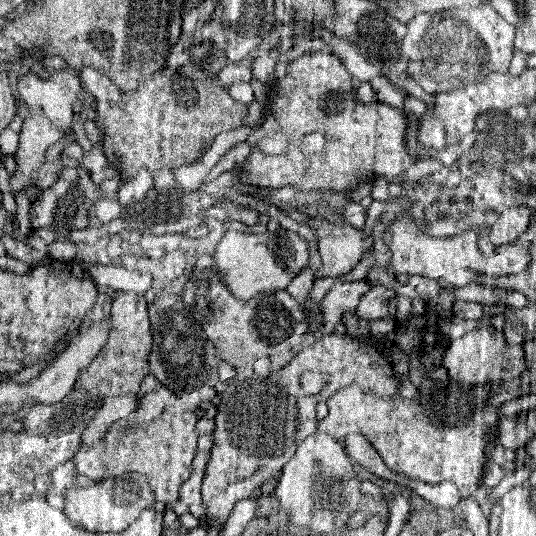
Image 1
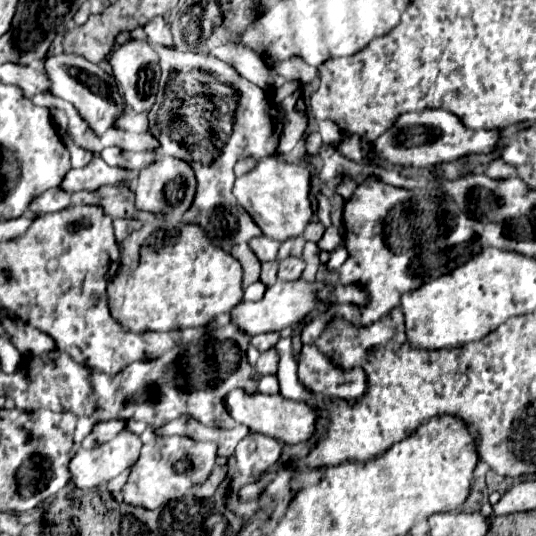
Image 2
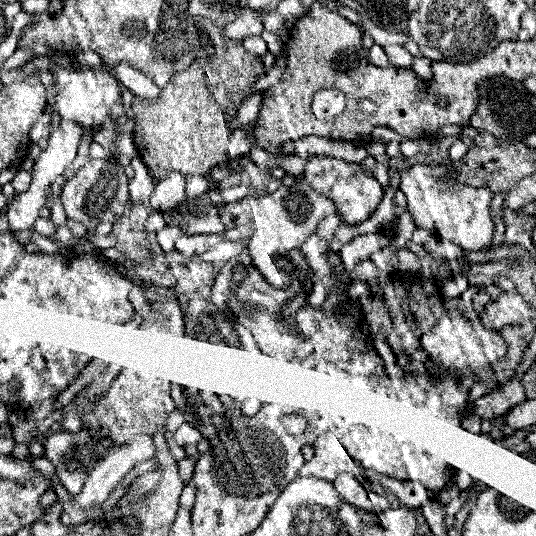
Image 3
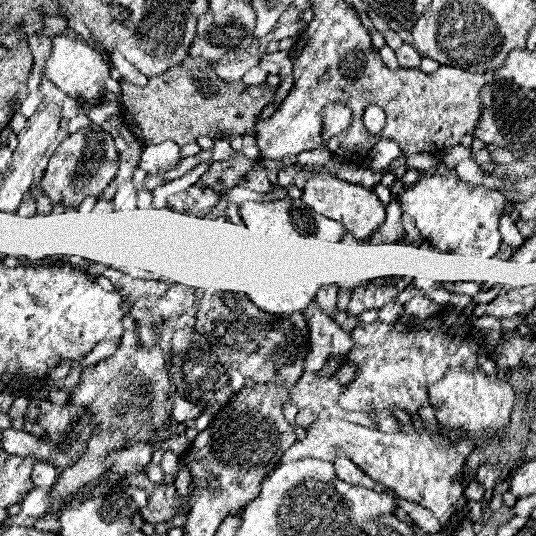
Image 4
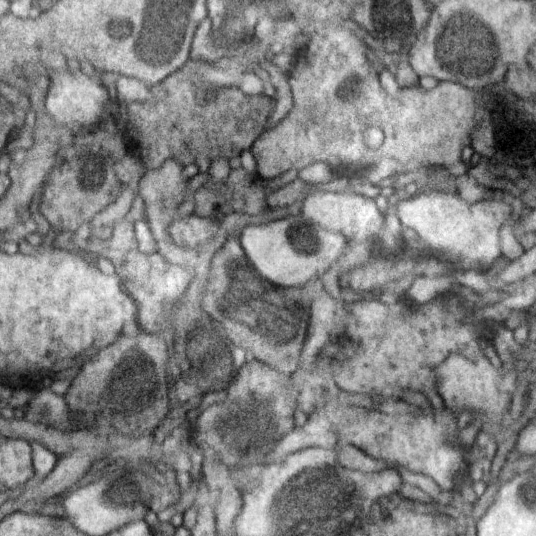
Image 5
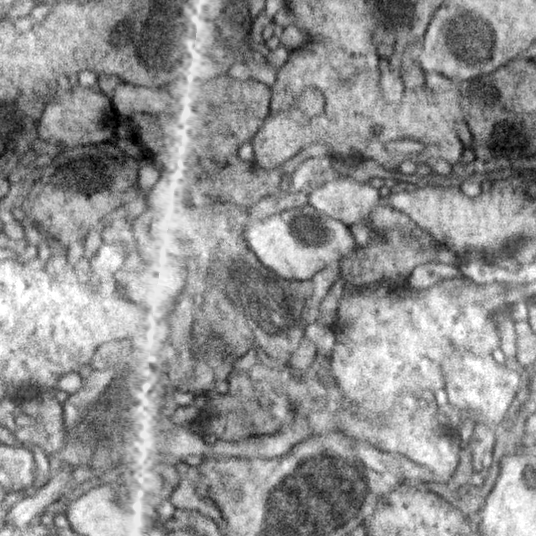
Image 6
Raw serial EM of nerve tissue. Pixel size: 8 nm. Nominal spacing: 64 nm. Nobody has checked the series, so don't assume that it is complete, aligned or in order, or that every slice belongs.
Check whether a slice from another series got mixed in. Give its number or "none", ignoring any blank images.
2

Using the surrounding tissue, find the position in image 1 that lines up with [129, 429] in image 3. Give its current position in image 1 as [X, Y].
[109, 396]

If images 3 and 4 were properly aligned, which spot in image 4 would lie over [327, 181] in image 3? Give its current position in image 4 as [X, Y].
[331, 206]

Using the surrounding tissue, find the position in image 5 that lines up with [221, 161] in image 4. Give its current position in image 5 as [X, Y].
[220, 184]

